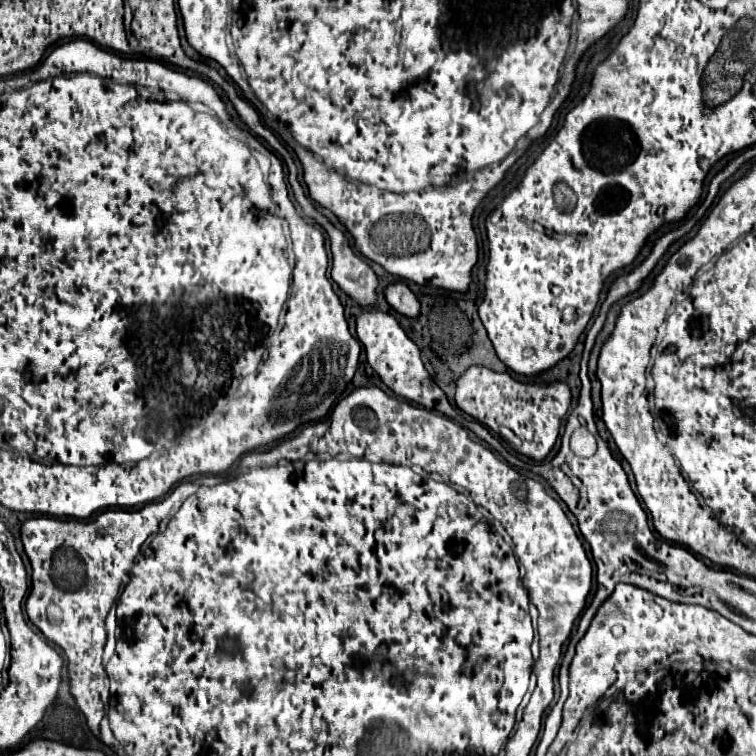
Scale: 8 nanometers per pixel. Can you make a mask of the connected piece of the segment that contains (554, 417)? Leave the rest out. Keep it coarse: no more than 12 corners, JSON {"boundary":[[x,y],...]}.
{"boundary":[[471,367],[461,411],[543,461],[571,393]]}

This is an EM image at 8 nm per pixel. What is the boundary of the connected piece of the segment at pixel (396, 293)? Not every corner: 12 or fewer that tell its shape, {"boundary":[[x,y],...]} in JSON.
{"boundary":[[405,283],[385,289],[385,299],[401,315],[417,319],[419,299]]}

